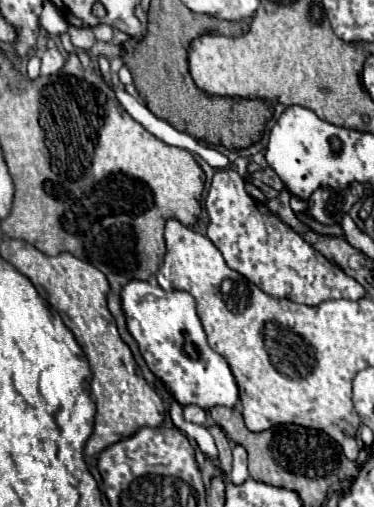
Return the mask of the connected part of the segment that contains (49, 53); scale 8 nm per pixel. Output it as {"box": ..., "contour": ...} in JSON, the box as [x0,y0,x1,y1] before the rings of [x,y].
{"box":[41,48,65,76],"contour":[[[57,48],[45,50],[45,54],[41,56],[41,76],[55,74],[57,70],[63,68],[63,64],[65,64],[65,58],[61,56],[61,52]]]}

